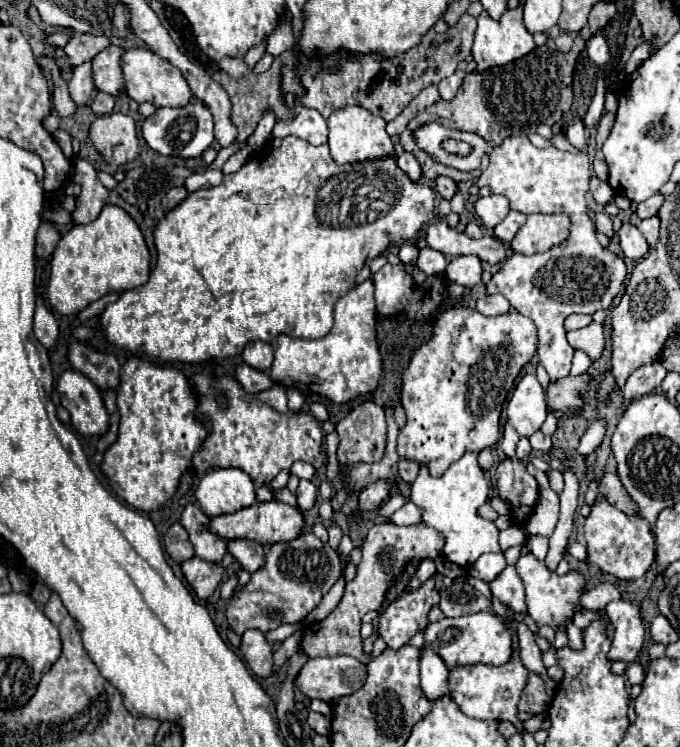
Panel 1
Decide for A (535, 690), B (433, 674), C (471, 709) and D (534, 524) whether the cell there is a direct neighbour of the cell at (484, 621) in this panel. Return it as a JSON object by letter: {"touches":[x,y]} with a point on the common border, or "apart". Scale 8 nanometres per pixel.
{"A":"apart","B":{"touches":[438,655]},"C":{"touches":[489,664]},"D":"apart"}

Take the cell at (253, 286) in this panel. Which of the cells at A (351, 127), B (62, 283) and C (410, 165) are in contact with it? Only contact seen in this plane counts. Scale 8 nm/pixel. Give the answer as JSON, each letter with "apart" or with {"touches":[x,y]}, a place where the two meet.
{"A":{"touches":[353,162]},"B":{"touches":[140,284]},"C":{"touches":[405,171]}}

